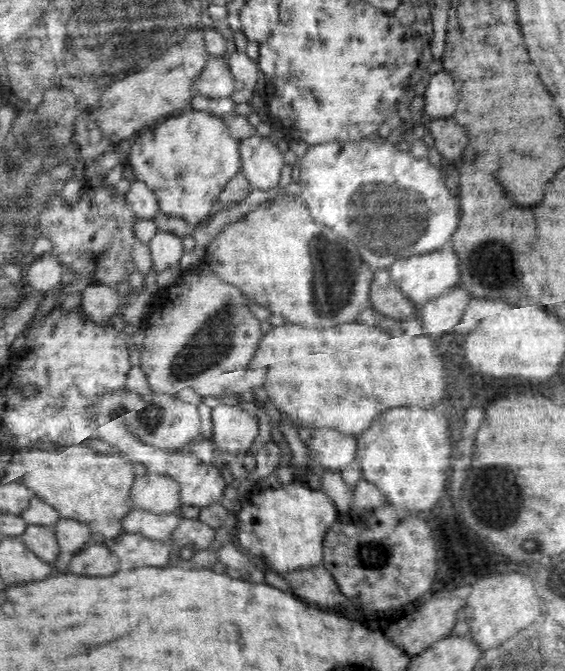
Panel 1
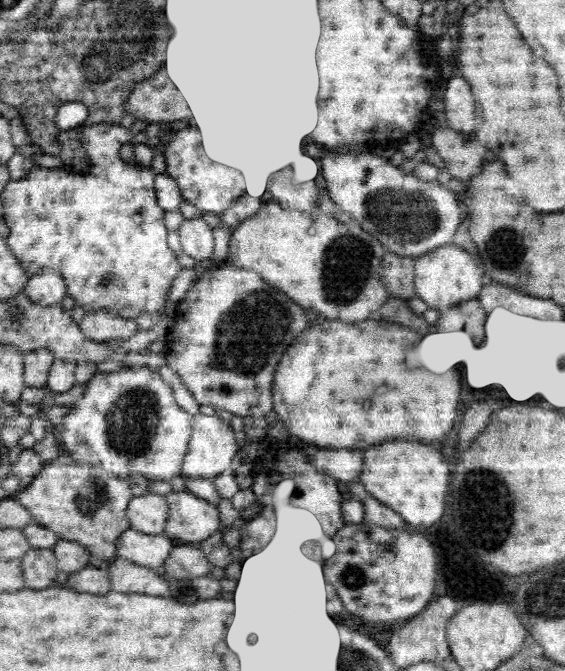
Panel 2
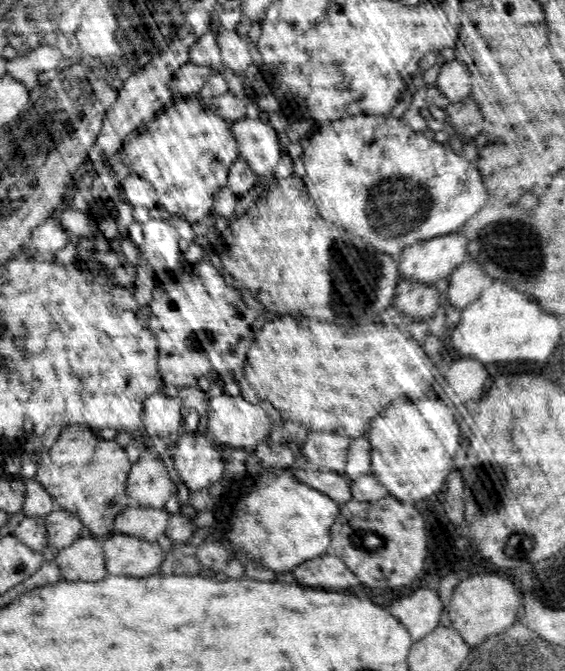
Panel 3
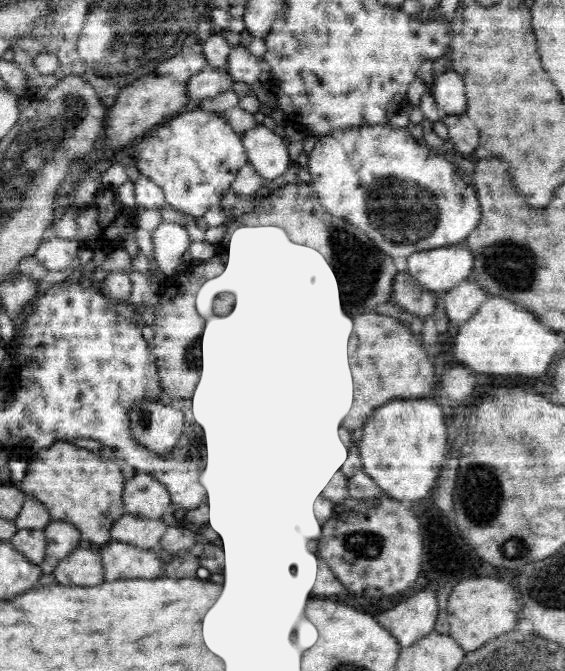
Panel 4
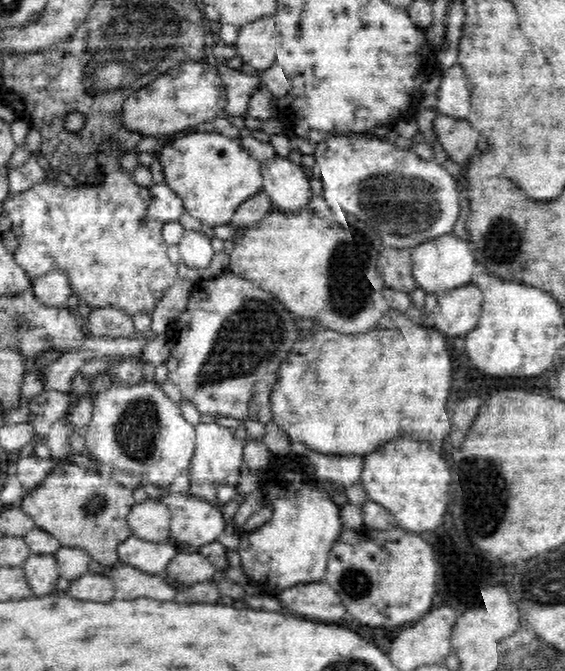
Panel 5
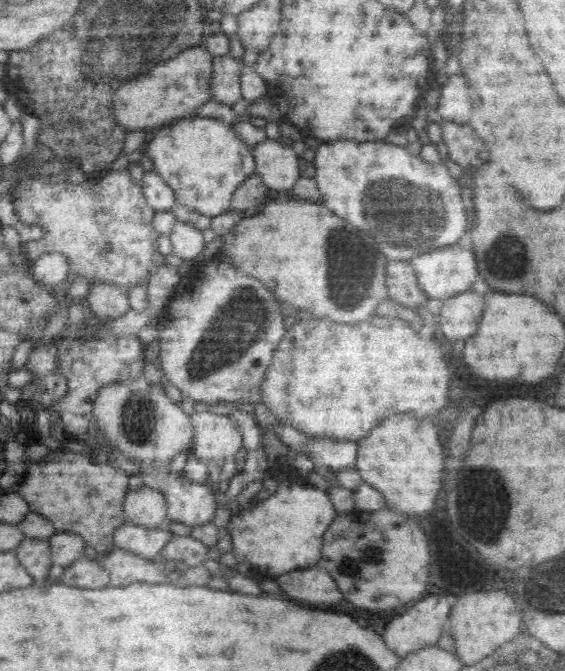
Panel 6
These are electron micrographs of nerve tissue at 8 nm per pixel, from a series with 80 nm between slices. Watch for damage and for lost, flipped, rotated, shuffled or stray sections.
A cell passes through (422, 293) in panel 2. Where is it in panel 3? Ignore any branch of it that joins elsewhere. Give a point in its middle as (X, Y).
(432, 261)

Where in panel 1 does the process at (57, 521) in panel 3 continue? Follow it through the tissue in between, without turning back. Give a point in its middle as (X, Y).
(73, 534)

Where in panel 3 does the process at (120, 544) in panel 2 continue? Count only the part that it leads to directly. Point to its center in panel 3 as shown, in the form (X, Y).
(140, 522)

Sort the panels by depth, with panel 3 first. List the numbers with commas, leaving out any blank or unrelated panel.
3, 4, 1, 6, 5, 2

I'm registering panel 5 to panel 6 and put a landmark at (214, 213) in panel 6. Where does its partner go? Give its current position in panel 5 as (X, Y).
(217, 223)

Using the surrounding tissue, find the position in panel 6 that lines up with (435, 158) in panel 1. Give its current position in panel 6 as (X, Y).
(449, 157)

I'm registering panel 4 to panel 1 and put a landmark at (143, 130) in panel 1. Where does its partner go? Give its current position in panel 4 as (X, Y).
(153, 129)

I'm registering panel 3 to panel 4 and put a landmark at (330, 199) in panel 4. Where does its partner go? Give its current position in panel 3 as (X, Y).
(326, 203)

